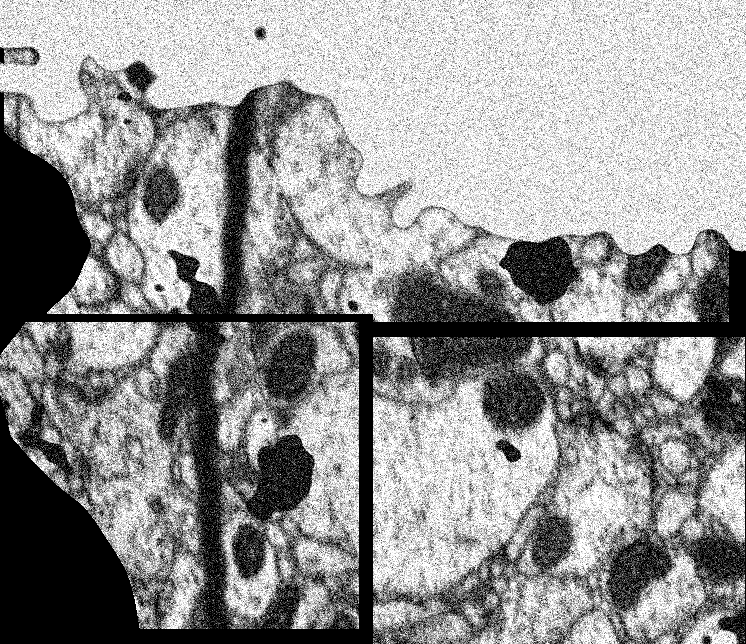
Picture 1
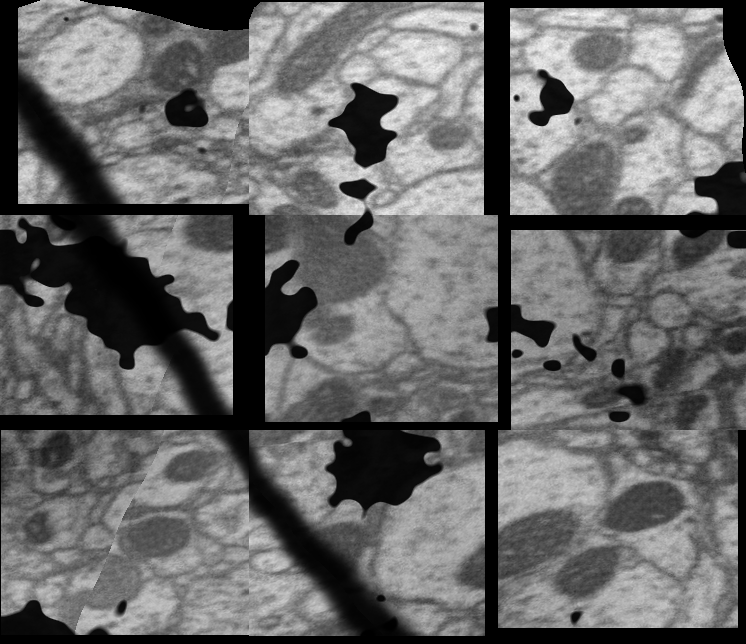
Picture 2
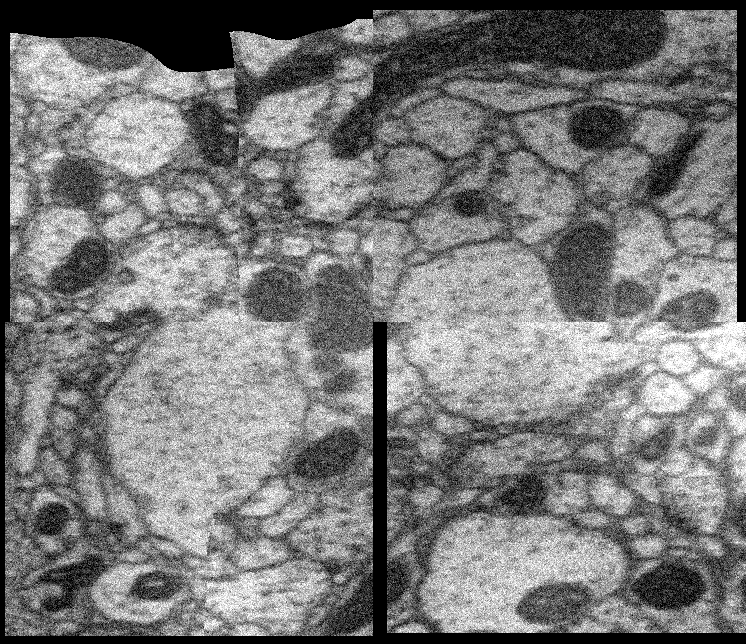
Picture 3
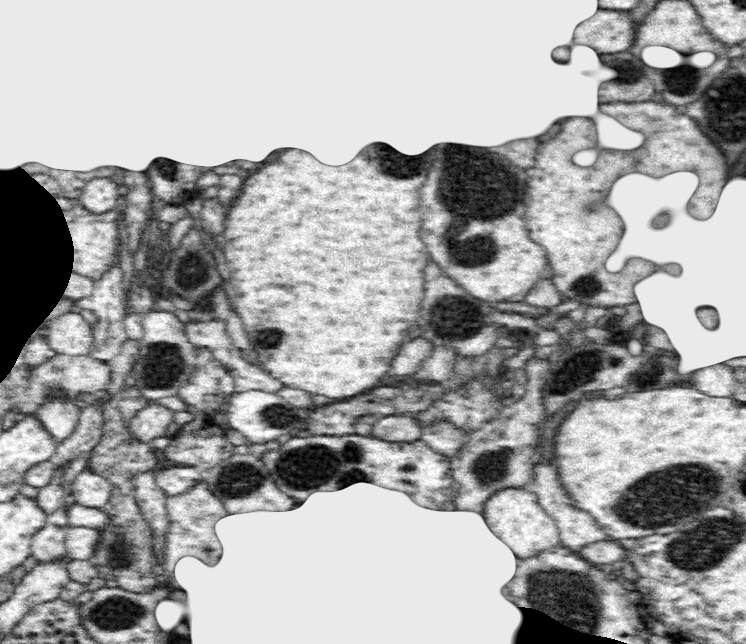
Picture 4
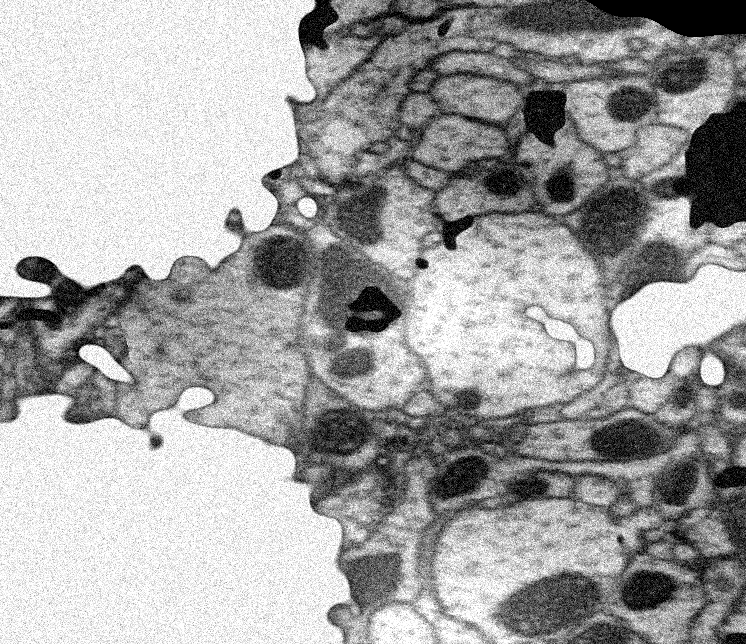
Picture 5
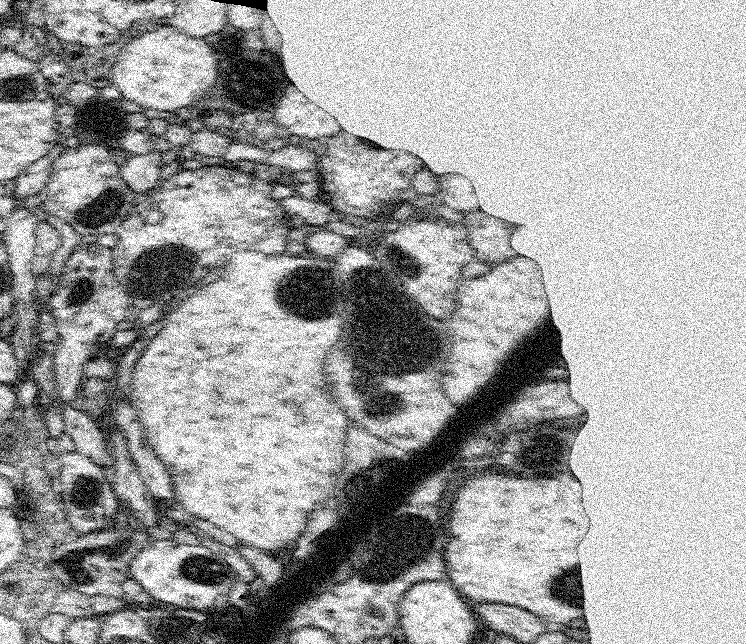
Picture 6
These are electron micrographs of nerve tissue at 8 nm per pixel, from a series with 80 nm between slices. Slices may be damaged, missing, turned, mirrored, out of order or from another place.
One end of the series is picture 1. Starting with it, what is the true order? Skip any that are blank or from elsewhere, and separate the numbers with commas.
1, 3, 6, 2, 5, 4

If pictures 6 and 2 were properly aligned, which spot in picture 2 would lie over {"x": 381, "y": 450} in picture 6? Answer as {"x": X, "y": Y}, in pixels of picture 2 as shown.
{"x": 320, "y": 384}

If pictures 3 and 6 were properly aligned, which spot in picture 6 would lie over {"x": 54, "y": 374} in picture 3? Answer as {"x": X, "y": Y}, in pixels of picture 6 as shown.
{"x": 82, "y": 342}

